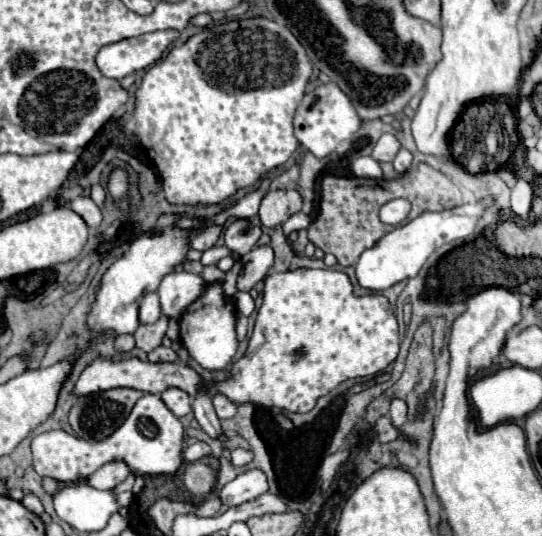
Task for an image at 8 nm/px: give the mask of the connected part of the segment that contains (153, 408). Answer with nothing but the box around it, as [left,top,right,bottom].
[32,394,182,482]

